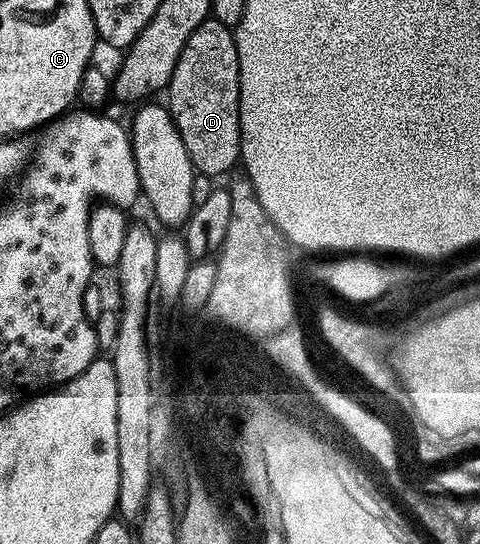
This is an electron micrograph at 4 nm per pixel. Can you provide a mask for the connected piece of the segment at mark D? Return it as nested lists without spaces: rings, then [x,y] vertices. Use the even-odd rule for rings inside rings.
[[[210,18],[191,36],[167,89],[167,106],[200,175],[223,176],[241,157],[241,67],[234,31]]]

